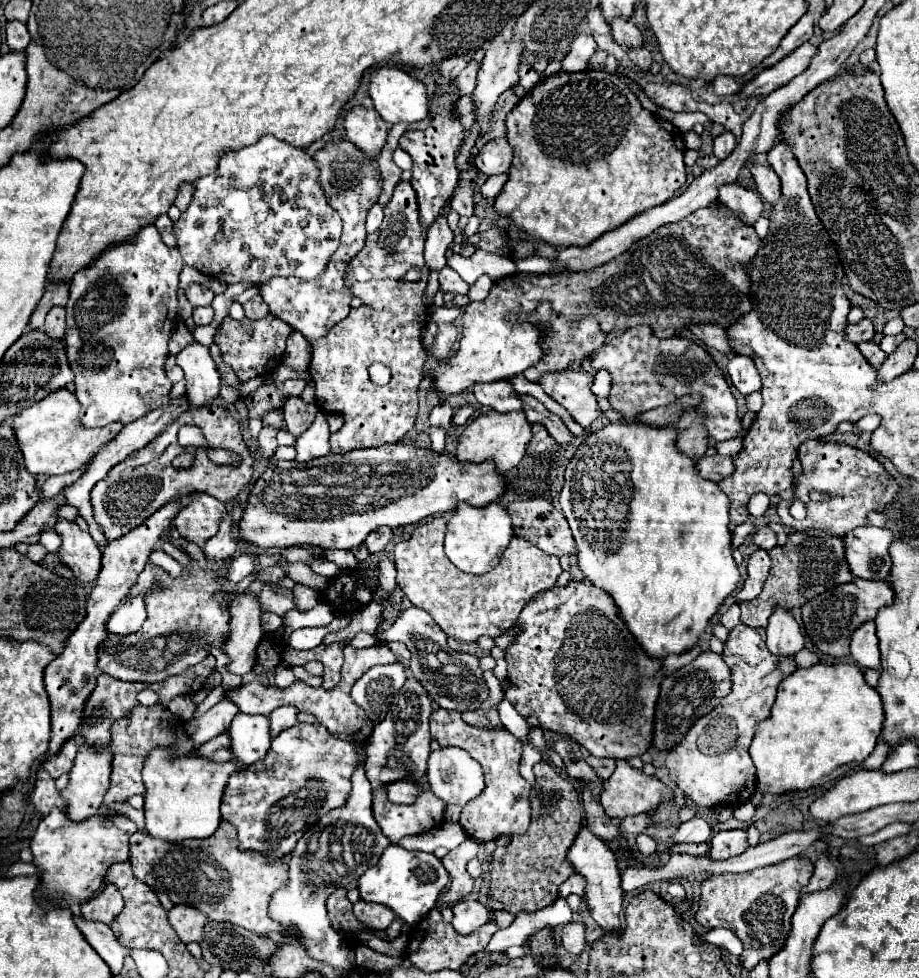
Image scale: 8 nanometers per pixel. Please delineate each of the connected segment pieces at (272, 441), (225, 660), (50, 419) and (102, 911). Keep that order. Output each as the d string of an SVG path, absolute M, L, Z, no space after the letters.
M262 428L260 436L258 436L258 450L260 450L260 456L264 460L272 458L274 456L274 450L276 450L276 430L274 428Z
M210 646L210 652L212 652L212 655L216 658L215 669L223 675L227 672L225 667L229 664L230 659L221 649L216 648L216 646Z
M62 388L14 416L12 428L16 430L16 438L26 460L26 470L30 474L52 476L78 470L90 460L90 456L96 454L96 448L100 448L104 442L110 442L122 430L122 424L118 422L104 428L82 428L80 408L78 398Z
M106 884L100 890L100 894L96 894L96 898L84 902L80 906L80 910L82 910L82 916L88 920L98 920L98 922L110 924L120 914L122 906L124 906L124 900L122 900L118 888L114 888L112 884Z

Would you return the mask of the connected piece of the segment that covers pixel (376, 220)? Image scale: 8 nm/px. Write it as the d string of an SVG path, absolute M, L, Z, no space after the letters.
M374 204L370 210L368 210L368 220L366 220L366 232L372 234L374 230L378 230L382 222L382 206L380 204Z

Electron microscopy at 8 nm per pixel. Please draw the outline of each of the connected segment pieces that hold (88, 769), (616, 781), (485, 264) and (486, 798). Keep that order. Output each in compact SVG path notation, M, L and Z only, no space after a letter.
M82 744L76 760L74 760L74 768L70 770L70 782L68 786L60 792L60 796L68 802L66 806L66 816L74 822L82 822L90 816L98 814L98 808L102 806L102 798L110 786L110 760L112 760L112 752L110 748L106 750L94 750L88 744Z
M618 760L614 774L602 784L602 808L610 818L624 818L624 816L636 816L642 812L654 812L668 802L674 802L672 790L656 776L646 776L642 770L632 768L626 760Z
M480 248L470 258L464 258L460 254L452 254L448 258L448 266L452 270L456 270L468 286L474 286L474 282L482 274L488 274L496 282L496 280L500 280L500 278L516 272L516 266L514 266L514 260L512 258L488 254L488 252L480 250Z
M438 710L430 716L430 732L432 738L440 742L440 746L458 746L464 748L474 760L480 762L484 768L484 780L486 786L482 790L482 796L476 798L474 806L464 806L460 814L460 826L464 826L466 834L478 842L490 842L496 840L502 834L524 834L530 824L530 784L520 776L520 760L522 760L522 742L514 738L506 728L478 728L470 726L460 718L460 712L456 710Z

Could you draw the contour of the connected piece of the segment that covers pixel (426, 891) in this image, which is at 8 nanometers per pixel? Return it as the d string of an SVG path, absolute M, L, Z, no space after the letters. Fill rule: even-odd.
M390 846L382 854L380 862L360 876L358 890L362 900L384 904L392 908L396 916L400 916L408 926L414 926L428 916L428 912L434 908L440 892L446 888L448 882L450 874L442 866L440 858L436 858L434 854L406 850L402 846Z

